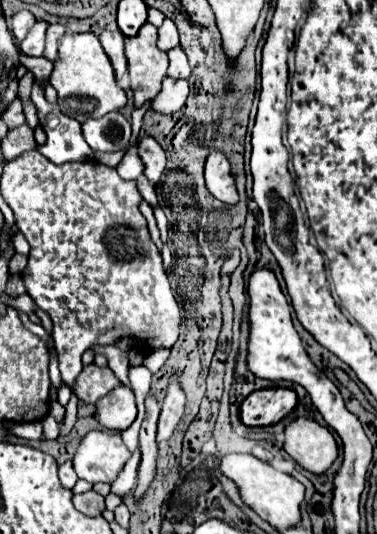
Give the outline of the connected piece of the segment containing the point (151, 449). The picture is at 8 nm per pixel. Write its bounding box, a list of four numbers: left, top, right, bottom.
[133,394,159,504]

